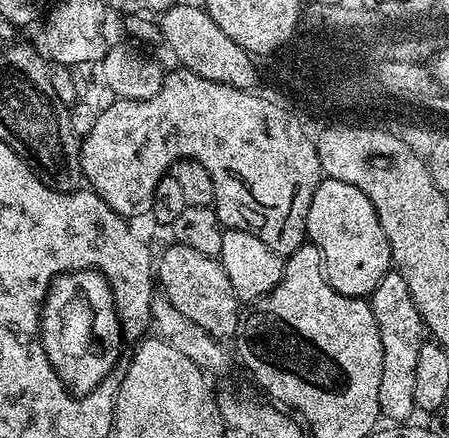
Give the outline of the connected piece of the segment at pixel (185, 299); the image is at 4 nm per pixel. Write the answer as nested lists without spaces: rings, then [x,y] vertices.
[[[170,242],[163,250],[162,257],[157,257],[156,284],[161,295],[172,302],[180,314],[196,322],[200,330],[219,338],[237,337],[240,301],[232,290],[232,282],[228,282],[228,274],[224,274],[221,260],[200,254],[200,250],[192,250],[192,246]]]

